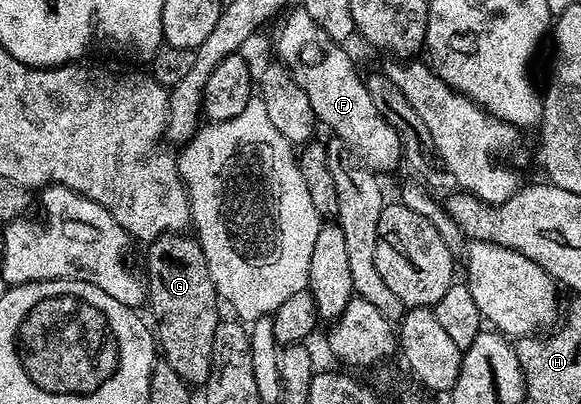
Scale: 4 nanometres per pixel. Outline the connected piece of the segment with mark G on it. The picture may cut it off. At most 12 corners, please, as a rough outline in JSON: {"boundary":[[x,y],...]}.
{"boundary":[[199,240],[147,248],[162,359],[208,382],[222,304]]}

